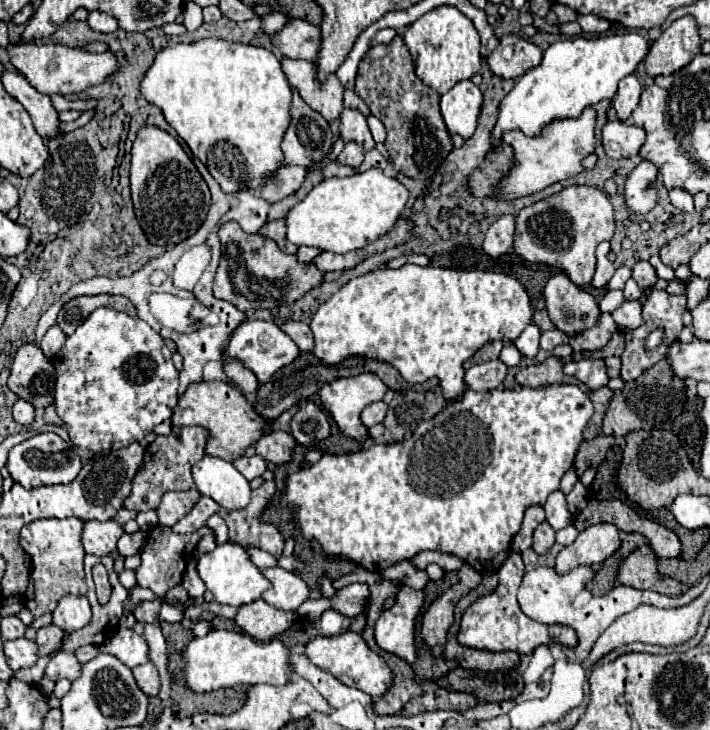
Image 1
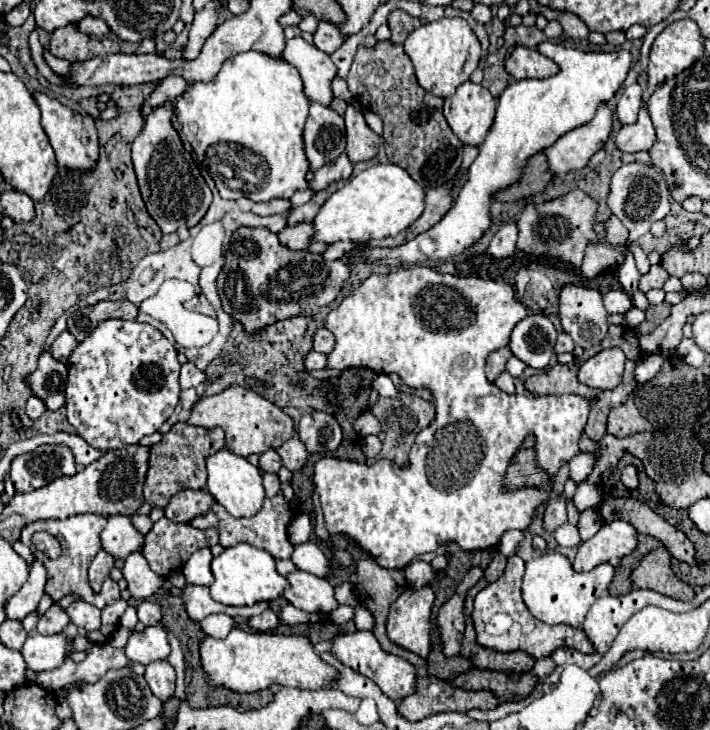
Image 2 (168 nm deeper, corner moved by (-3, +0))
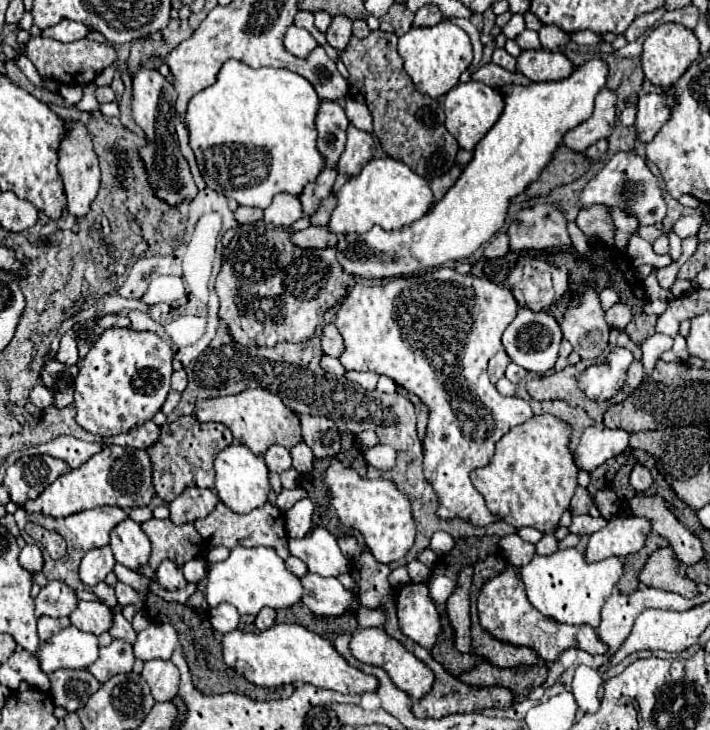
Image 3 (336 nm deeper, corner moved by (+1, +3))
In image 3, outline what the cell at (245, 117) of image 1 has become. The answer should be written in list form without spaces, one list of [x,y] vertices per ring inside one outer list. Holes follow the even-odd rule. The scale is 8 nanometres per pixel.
[[[226,61],[214,85],[192,97],[186,111],[186,125],[190,131],[190,147],[194,149],[198,169],[206,185],[222,191],[238,205],[266,209],[274,195],[288,193],[298,197],[306,183],[314,181],[324,169],[324,155],[316,147],[316,113],[320,99],[314,87],[294,71],[258,67],[252,69],[240,61]]]

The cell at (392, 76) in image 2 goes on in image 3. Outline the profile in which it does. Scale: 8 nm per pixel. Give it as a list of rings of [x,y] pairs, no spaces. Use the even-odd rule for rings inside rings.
[[[394,3],[390,11],[384,17],[380,17],[380,21],[382,19],[384,23],[380,30],[371,31],[363,39],[352,37],[346,51],[340,53],[340,59],[344,61],[350,73],[348,77],[350,95],[354,95],[354,99],[362,101],[370,109],[374,119],[374,133],[382,149],[392,159],[410,165],[410,169],[414,169],[418,175],[432,181],[434,177],[440,177],[450,171],[460,147],[444,127],[444,109],[440,107],[440,103],[428,95],[418,93],[414,89],[412,79],[402,67],[402,59],[397,50],[398,37],[412,27],[414,13],[400,3]],[[393,45],[396,45],[396,49],[388,50],[388,47]]]

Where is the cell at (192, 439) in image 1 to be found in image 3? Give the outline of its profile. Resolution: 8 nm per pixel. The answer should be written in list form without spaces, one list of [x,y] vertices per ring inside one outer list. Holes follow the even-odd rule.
[[[184,415],[184,417],[178,417],[176,421],[172,421],[172,423],[162,425],[160,439],[150,449],[146,449],[150,459],[152,459],[152,467],[154,467],[156,495],[160,499],[168,501],[168,503],[174,501],[192,483],[190,475],[192,475],[194,485],[198,485],[198,487],[214,487],[214,459],[222,449],[232,445],[232,441],[234,441],[234,437],[232,437],[230,429],[224,423],[200,423],[192,415]]]

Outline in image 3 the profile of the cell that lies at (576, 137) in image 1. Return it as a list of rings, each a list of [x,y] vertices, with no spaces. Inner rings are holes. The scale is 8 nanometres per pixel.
[[[604,87],[596,97],[594,113],[590,115],[590,119],[586,119],[578,127],[574,127],[570,133],[566,133],[564,145],[582,153],[598,139],[610,137],[610,133],[616,127],[616,99],[618,99],[616,91]]]

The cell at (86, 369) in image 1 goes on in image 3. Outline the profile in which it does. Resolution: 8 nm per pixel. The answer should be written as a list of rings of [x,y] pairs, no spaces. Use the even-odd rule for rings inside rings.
[[[108,329],[80,361],[80,375],[74,391],[78,425],[102,437],[128,433],[160,411],[170,391],[170,375],[172,351],[156,333]]]

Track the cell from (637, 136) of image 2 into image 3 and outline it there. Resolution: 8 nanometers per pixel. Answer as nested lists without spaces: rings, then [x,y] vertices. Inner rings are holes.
[[[670,93],[642,95],[638,99],[636,131],[644,143],[652,141],[654,135],[660,131],[660,127],[670,119],[674,105],[676,105],[676,99]]]

